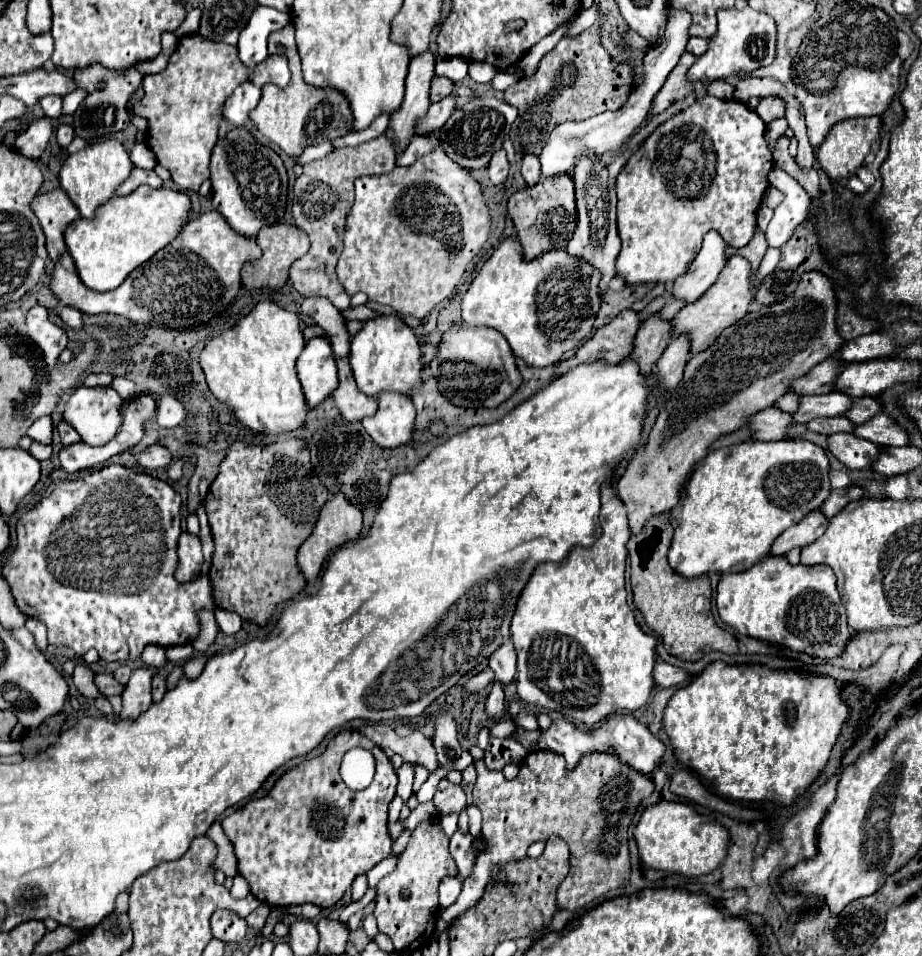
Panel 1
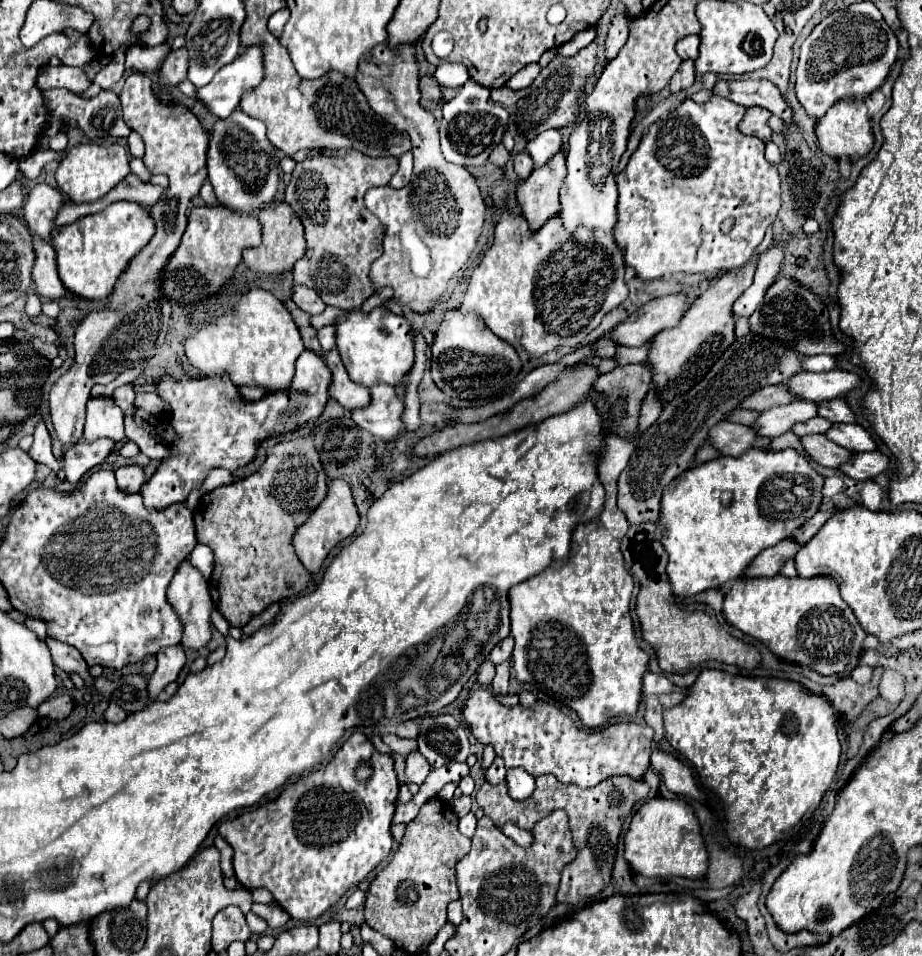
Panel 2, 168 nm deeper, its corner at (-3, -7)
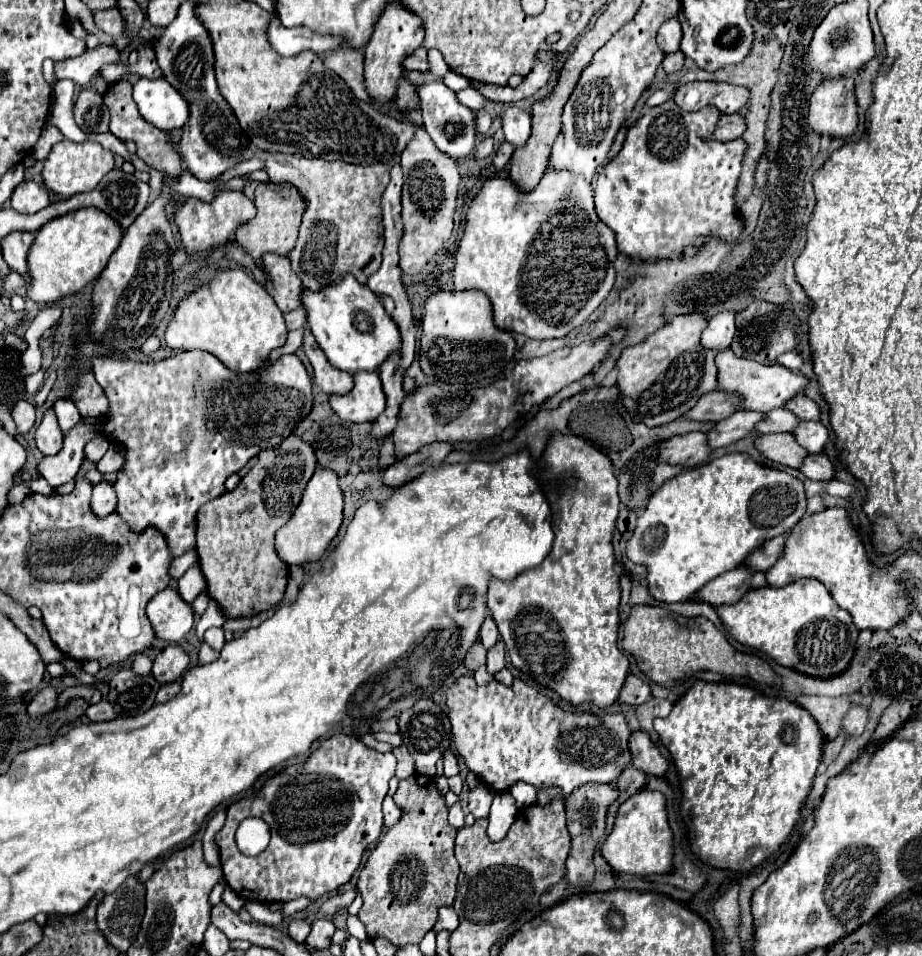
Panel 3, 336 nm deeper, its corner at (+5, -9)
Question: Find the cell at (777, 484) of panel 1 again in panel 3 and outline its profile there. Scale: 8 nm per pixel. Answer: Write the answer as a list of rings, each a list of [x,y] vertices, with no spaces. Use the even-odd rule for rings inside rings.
[[[729,453],[709,461],[707,465],[685,469],[677,477],[665,481],[663,487],[651,495],[647,509],[639,515],[635,533],[629,541],[627,557],[633,563],[647,565],[649,593],[657,601],[687,601],[721,573],[741,565],[745,561],[745,555],[751,555],[753,549],[761,547],[761,543],[785,531],[791,531],[795,523],[803,519],[805,511],[805,487],[797,477],[781,469],[759,465],[747,453]]]

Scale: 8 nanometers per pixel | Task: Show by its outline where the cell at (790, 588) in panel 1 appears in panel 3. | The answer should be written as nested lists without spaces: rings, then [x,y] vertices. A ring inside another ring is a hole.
[[[799,579],[779,589],[771,585],[751,589],[741,601],[717,607],[717,615],[739,643],[755,647],[775,663],[811,677],[833,677],[845,671],[853,659],[859,635],[851,615],[815,579]]]

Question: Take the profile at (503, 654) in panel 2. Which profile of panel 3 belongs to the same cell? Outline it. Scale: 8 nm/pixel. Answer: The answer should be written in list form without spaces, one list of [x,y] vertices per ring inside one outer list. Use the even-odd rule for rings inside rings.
[[[487,615],[485,623],[483,623],[479,639],[481,639],[481,643],[483,643],[485,649],[491,649],[499,641],[499,631],[497,631],[497,625],[495,625],[495,621],[493,621],[491,615]]]

